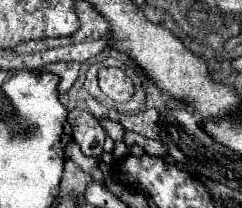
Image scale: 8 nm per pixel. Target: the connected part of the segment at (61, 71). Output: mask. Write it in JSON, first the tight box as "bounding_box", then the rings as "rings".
{"bounding_box":[43,63,79,95],"rings":[[[55,63],[55,65],[47,65],[43,71],[49,71],[49,73],[59,75],[57,91],[63,95],[63,93],[67,93],[67,91],[71,89],[71,85],[77,81],[79,65],[77,65],[77,63]]]}

